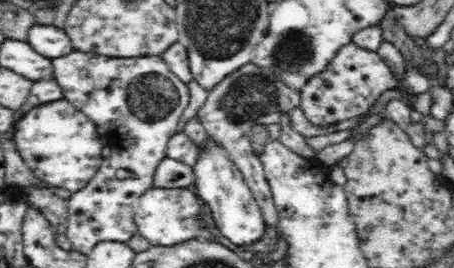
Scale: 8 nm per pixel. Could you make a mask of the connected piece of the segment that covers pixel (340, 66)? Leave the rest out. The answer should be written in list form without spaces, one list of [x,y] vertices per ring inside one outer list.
[[[353,42],[348,43],[335,54],[325,71],[315,75],[299,92],[299,108],[311,124],[333,125],[367,114],[384,91],[405,87],[416,95],[429,92],[435,81],[423,75],[421,68],[408,63],[405,65],[405,78],[395,78],[389,65],[377,52],[360,48]]]

